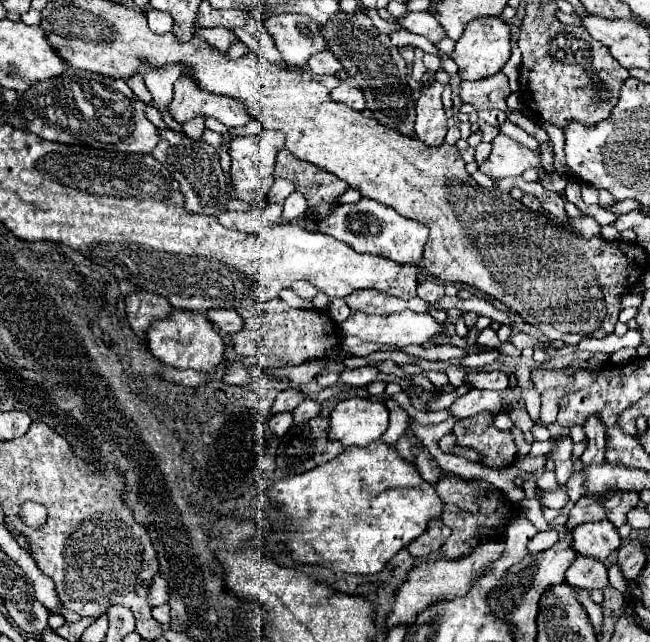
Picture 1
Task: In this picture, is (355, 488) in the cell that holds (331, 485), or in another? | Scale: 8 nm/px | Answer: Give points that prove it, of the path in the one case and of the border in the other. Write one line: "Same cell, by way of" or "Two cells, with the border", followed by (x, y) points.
Same cell, by way of (343, 483)

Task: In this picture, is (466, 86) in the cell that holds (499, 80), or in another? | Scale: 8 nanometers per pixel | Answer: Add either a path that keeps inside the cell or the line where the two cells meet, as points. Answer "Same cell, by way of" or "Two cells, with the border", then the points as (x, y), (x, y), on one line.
Same cell, by way of (482, 86)

